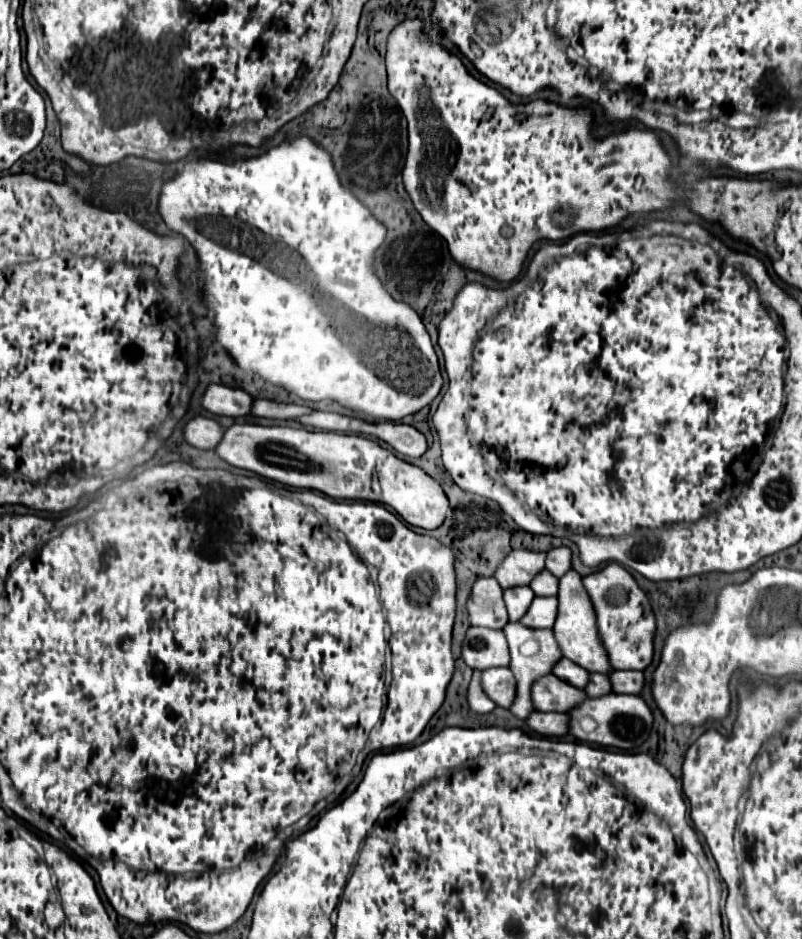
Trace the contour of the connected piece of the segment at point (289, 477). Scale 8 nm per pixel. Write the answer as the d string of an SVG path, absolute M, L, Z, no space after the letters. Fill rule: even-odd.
M245 423L229 427L215 451L227 463L253 471L269 481L277 481L295 489L321 491L333 499L365 499L383 503L413 527L441 527L447 515L449 499L433 477L429 477L423 469L395 457L379 443L359 435ZM373 471L377 473L381 485L379 495L371 489Z

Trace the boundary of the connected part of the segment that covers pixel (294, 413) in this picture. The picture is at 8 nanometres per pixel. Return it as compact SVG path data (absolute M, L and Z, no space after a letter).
M255 399L253 403L253 415L267 417L267 419L297 419L299 415L307 415L307 411L313 409L299 407L299 405L285 405L269 399Z

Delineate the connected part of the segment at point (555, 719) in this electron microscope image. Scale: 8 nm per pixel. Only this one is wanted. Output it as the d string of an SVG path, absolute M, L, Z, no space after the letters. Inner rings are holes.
M535 711L527 719L529 727L541 735L551 735L551 737L563 737L567 735L567 713L541 713Z

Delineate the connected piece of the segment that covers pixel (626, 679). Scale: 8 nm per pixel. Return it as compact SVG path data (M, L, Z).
M613 671L609 675L609 679L613 683L615 693L639 695L643 691L643 685L645 685L645 677L641 671Z

